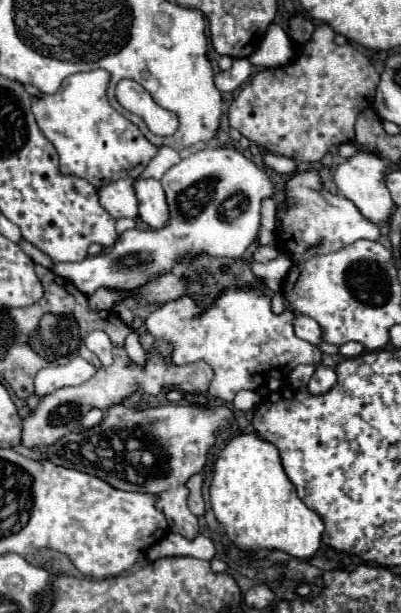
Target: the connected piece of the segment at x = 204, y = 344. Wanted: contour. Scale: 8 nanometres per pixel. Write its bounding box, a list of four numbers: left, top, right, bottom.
[145,285,321,401]

